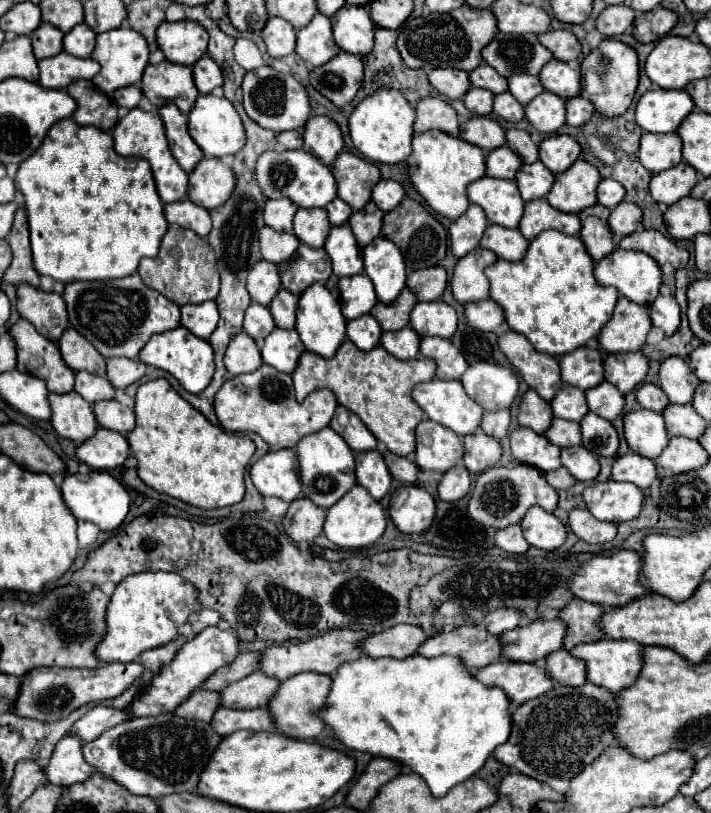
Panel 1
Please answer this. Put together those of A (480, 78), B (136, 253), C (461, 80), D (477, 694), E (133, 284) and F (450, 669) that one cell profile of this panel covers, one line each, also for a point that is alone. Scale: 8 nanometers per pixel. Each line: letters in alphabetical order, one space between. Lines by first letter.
A
B
C
D F
E

